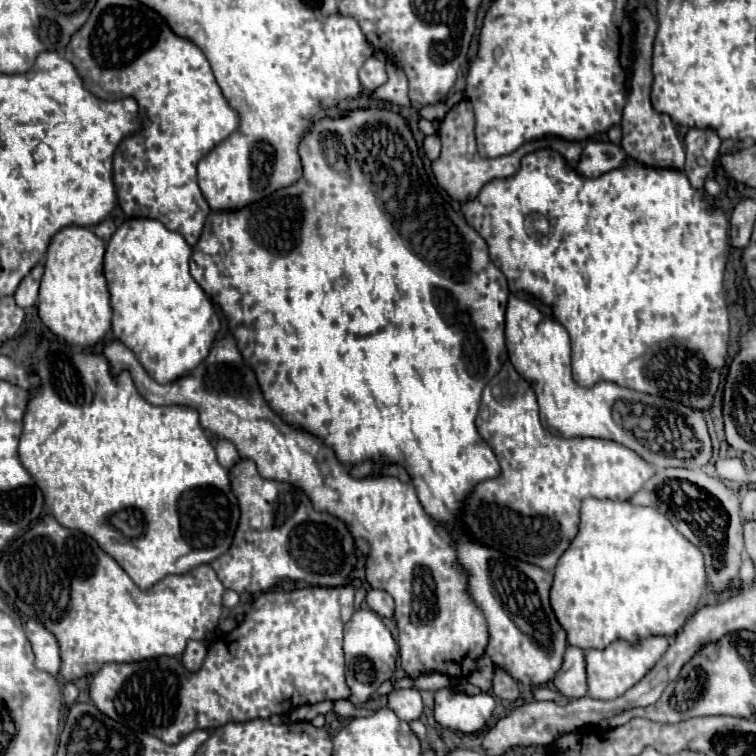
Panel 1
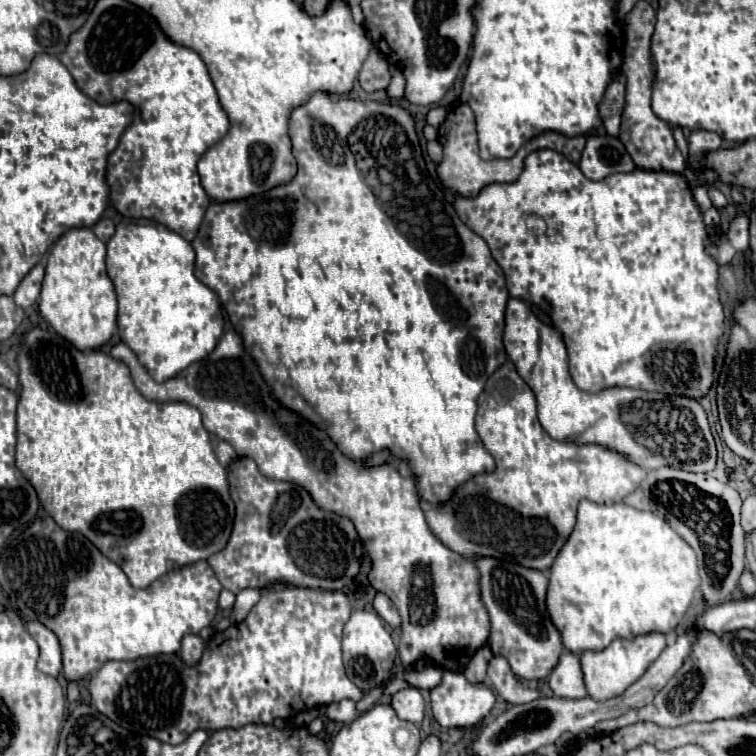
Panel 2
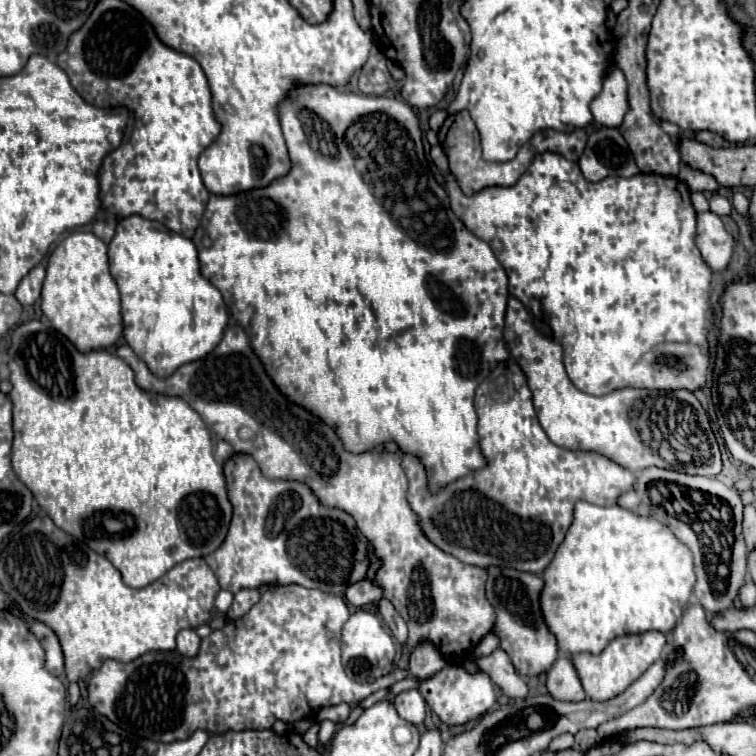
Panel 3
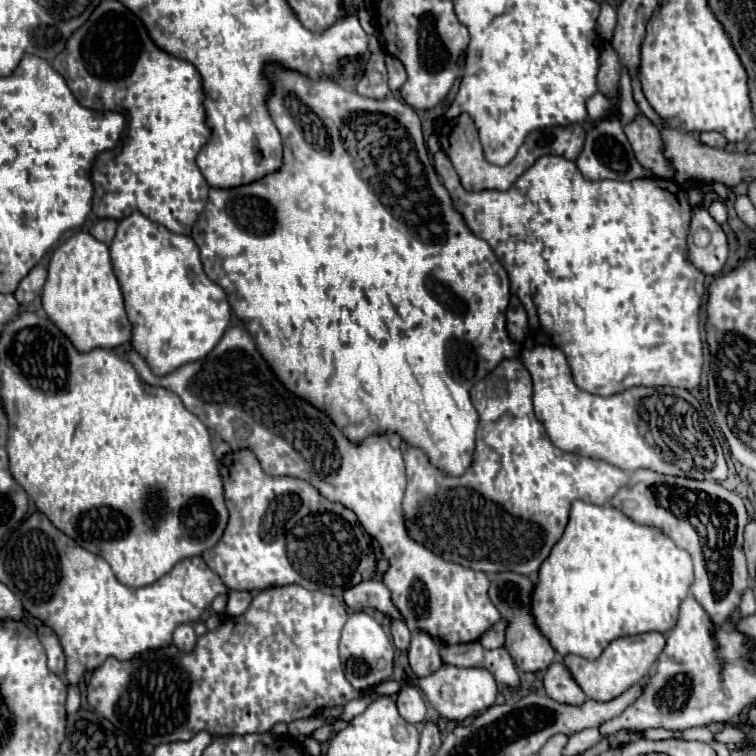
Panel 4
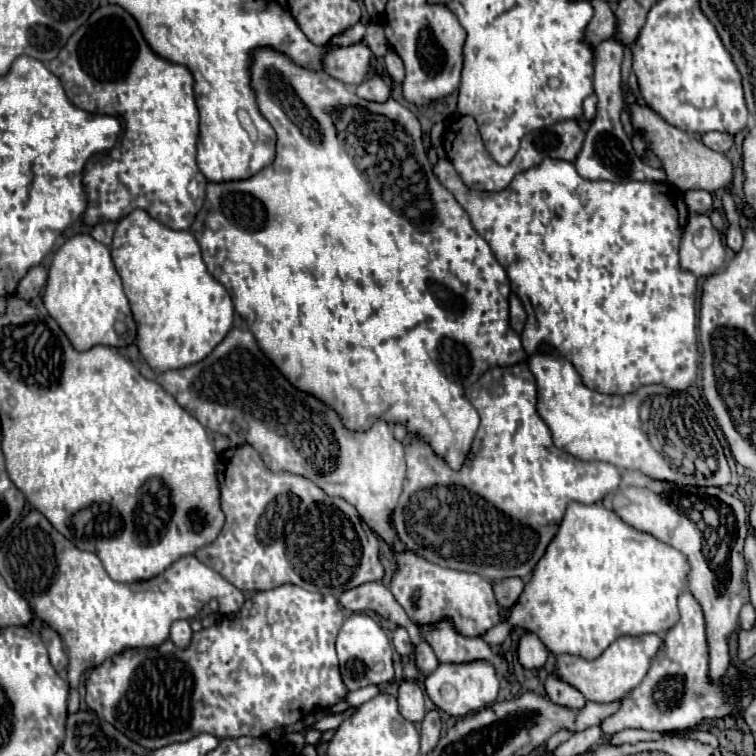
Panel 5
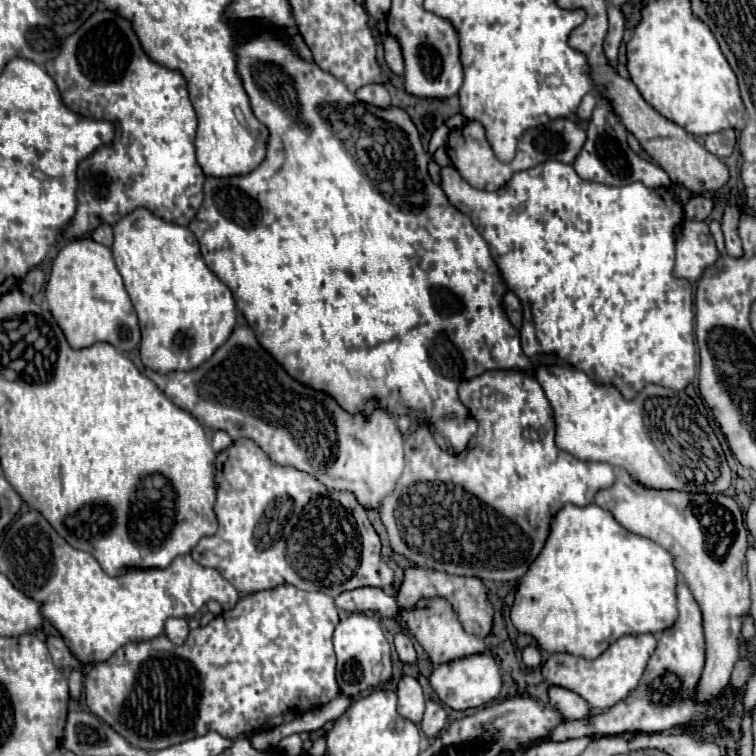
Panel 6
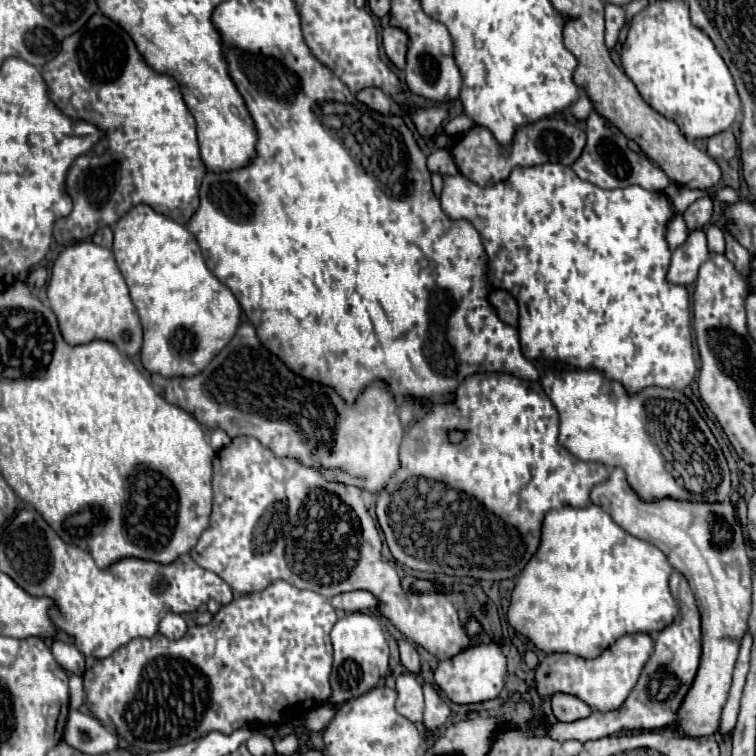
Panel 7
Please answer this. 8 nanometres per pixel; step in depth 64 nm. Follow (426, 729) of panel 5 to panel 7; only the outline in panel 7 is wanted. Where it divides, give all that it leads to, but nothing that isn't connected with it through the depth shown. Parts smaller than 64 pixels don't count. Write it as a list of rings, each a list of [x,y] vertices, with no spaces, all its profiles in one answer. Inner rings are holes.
[[[422,682],[422,688],[424,688],[424,700],[426,700],[424,726],[428,730],[436,730],[436,728],[440,728],[448,720],[450,708],[448,708],[448,704],[440,698],[440,694],[428,682]]]

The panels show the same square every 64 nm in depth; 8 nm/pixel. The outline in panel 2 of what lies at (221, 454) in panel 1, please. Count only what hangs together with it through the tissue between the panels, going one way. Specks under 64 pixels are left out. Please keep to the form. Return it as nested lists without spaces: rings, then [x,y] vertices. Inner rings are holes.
[[[220,440],[216,446],[216,458],[222,466],[228,466],[236,458],[236,452],[234,452],[234,448],[228,442]]]

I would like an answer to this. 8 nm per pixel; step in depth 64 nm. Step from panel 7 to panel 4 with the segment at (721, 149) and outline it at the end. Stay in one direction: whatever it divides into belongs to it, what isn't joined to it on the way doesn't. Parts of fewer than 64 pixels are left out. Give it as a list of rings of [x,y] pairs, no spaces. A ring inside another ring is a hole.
[[[702,132],[700,140],[712,148],[726,148],[726,144],[728,144],[728,140],[720,132]]]

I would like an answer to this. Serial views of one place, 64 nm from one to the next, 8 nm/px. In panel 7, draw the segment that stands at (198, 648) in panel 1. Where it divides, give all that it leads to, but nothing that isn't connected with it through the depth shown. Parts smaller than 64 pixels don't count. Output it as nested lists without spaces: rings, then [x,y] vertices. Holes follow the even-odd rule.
[[[168,612],[162,620],[160,620],[160,634],[164,634],[166,638],[170,640],[176,640],[176,638],[182,638],[186,632],[186,622],[180,614],[174,614],[174,612]]]

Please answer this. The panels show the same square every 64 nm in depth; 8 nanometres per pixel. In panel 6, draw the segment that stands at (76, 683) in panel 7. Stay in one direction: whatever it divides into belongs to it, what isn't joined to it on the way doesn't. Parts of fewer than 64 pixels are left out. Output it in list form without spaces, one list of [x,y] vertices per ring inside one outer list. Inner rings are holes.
[[[72,672],[68,678],[69,684],[69,692],[70,698],[74,700],[74,702],[78,702],[80,700],[80,692],[82,692],[83,684],[82,684],[83,674],[80,672]]]

